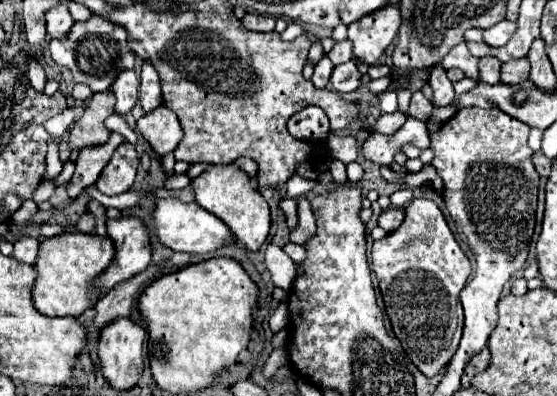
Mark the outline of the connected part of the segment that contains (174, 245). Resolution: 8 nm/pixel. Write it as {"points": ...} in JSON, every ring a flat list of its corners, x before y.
{"points":[[176,197,158,201,154,209,154,223,156,223,158,239,172,251,180,251,180,253,206,255,206,253,216,251,218,247,224,247,228,241,234,239,226,223,222,223,222,219,218,219,214,213,202,209,198,203,182,203]]}

